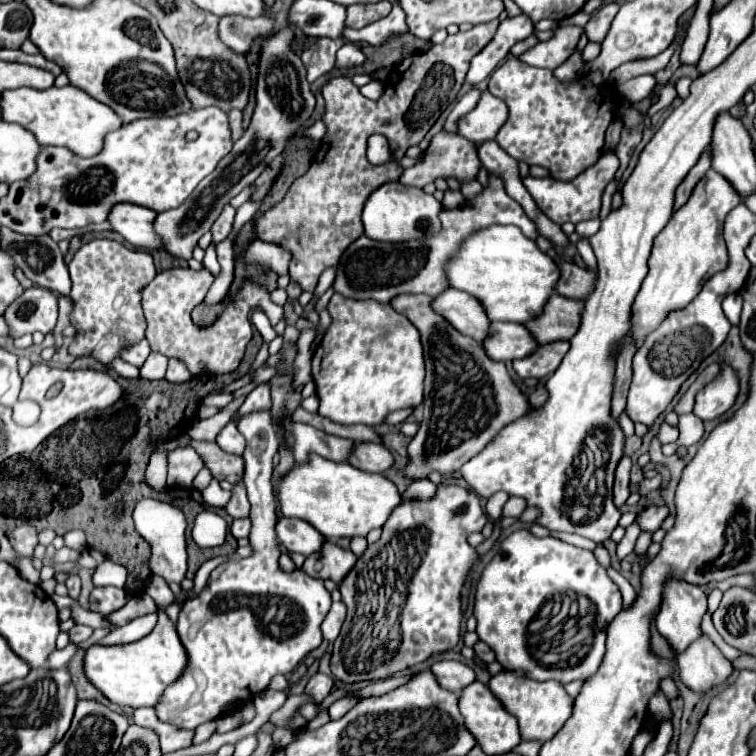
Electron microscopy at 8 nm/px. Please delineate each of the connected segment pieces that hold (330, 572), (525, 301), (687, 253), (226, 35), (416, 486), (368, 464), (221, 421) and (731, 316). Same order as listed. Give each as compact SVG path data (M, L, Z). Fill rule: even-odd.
M326 542L320 554L312 554L306 558L302 570L314 578L320 580L332 580L336 584L342 582L342 578L346 578L346 574L354 568L356 562L356 554L352 550L342 550L332 542Z
M490 226L474 232L458 254L450 260L448 280L456 290L464 290L478 298L494 322L520 322L526 324L542 314L546 302L556 292L558 262L542 252L534 240L526 238L516 226Z
M708 170L706 176L696 184L690 200L672 214L666 228L654 238L652 254L648 260L650 272L644 278L640 292L636 294L630 330L618 344L612 346L612 356L618 356L626 338L630 338L636 344L636 348L640 348L646 340L646 334L654 332L658 322L662 322L666 314L686 308L700 292L704 280L726 268L728 256L722 240L722 224L726 214L738 204L740 196L726 182L726 178L716 174L716 170Z
M224 16L220 18L220 38L232 50L246 54L256 38L268 38L274 34L274 20L268 16L244 18L244 16Z
M418 478L410 484L410 488L404 492L404 500L406 498L432 498L436 492L436 484L432 484L428 478Z
M362 442L362 444L354 446L354 452L348 462L358 470L384 474L386 470L390 470L394 466L394 456L384 444Z
M245 396L233 399L220 414L212 416L208 420L196 420L188 430L192 440L196 440L196 442L214 442L216 436L220 434L220 430L236 416Z
M730 294L726 296L726 300L722 302L722 308L724 308L724 314L726 318L730 320L732 326L738 326L740 322L740 312L742 312L742 296L740 294Z

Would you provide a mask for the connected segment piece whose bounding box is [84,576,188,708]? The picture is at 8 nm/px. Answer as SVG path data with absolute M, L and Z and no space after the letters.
M152 576L146 594L154 598L158 606L158 624L156 628L138 642L122 644L122 646L90 646L86 650L86 676L88 680L114 704L142 708L142 706L156 706L158 698L162 698L162 690L176 682L186 670L186 650L182 640L178 638L176 624L168 618L166 608L174 602L174 594L164 582L164 578Z

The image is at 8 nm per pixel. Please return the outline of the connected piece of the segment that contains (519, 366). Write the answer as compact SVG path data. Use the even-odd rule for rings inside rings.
M568 342L544 344L532 356L514 360L514 370L520 378L544 378L560 366L566 352L568 352Z

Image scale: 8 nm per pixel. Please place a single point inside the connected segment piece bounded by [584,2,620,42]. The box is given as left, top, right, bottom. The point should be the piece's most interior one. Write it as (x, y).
(600, 21)

